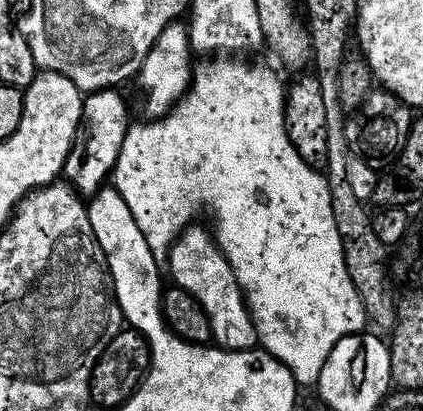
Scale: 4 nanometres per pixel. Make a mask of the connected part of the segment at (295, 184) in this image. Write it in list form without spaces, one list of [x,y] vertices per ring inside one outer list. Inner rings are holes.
[[[209,57],[192,68],[191,82],[184,95],[174,103],[171,110],[159,119],[140,121],[129,132],[126,130],[120,136],[121,148],[119,157],[115,161],[111,172],[111,185],[127,201],[127,209],[131,209],[131,217],[135,217],[135,225],[139,225],[139,233],[149,246],[150,256],[164,256],[168,252],[172,242],[181,234],[183,228],[190,222],[189,219],[196,211],[204,207],[213,210],[214,223],[211,223],[211,231],[217,240],[217,245],[227,257],[235,277],[239,281],[241,291],[245,294],[245,303],[249,307],[249,315],[257,330],[258,344],[269,354],[274,355],[279,362],[287,365],[289,372],[298,384],[316,384],[327,361],[328,354],[340,338],[360,332],[366,326],[365,310],[361,304],[359,293],[351,281],[351,277],[345,268],[343,257],[343,245],[339,241],[339,229],[335,229],[335,217],[331,213],[331,193],[329,192],[329,180],[318,168],[307,165],[303,157],[291,145],[289,134],[285,128],[285,93],[286,84],[281,84],[281,79],[269,67],[248,67],[240,63],[237,57]]]

